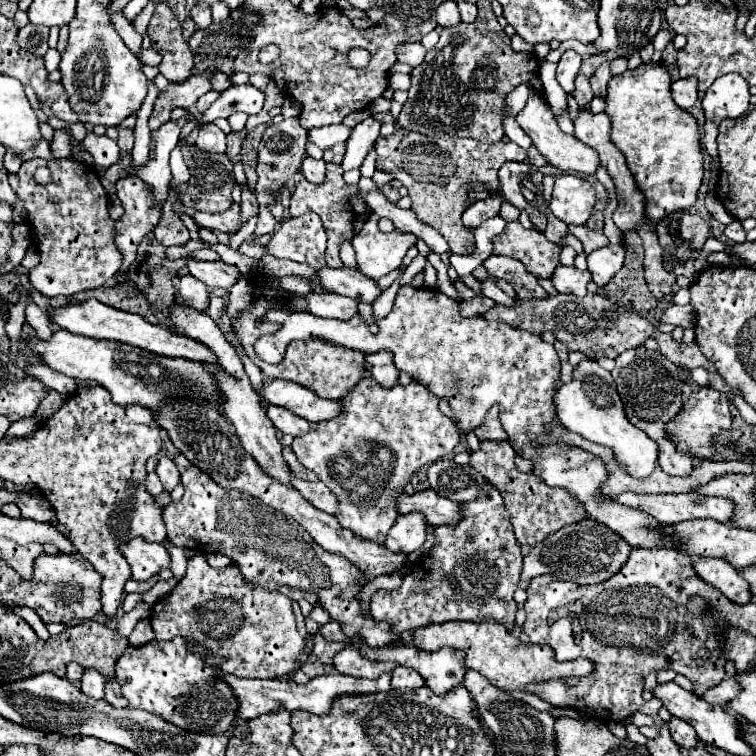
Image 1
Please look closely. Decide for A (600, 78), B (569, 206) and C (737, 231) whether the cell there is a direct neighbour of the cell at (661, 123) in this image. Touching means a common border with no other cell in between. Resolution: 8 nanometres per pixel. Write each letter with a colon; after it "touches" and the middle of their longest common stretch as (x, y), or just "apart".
A: touches (607, 85)
B: apart
C: apart

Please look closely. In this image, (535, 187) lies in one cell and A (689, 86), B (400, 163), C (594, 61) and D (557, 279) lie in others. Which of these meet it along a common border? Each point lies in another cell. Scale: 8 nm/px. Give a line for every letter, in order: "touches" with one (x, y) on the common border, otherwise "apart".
A: apart
B: touches (502, 166)
C: apart
D: apart

